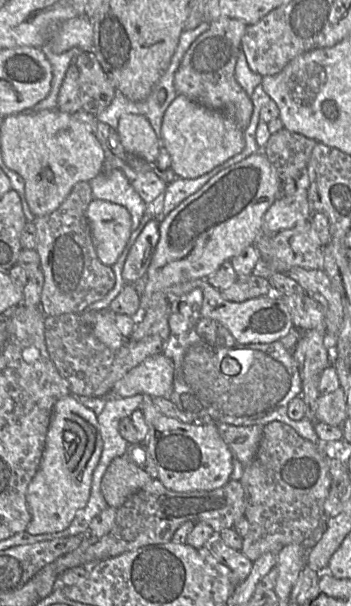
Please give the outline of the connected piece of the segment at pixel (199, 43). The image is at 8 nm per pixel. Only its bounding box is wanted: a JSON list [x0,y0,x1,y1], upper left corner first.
[174,17,253,131]

